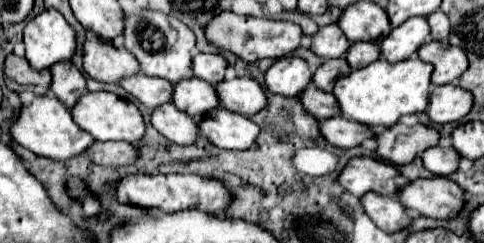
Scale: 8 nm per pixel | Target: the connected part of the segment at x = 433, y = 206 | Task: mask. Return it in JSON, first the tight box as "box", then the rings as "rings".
{"box":[399,178,465,220],"rings":[[[419,178],[401,188],[399,202],[407,210],[415,210],[435,220],[457,218],[465,206],[465,192],[449,178]]]}

